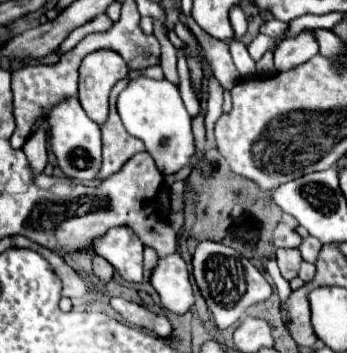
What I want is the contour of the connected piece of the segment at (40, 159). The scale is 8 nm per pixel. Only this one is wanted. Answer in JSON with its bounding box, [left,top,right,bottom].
[22,121,48,173]

